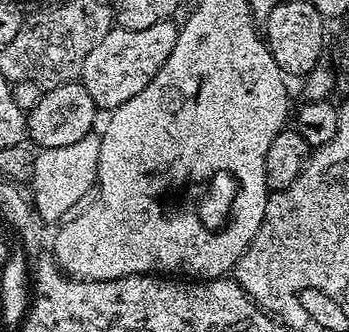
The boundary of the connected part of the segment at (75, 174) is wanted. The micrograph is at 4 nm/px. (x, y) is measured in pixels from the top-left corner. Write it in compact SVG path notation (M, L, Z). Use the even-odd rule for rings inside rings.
M91 133L83 136L83 140L75 140L75 144L63 144L63 148L36 151L33 159L35 172L31 187L34 206L45 224L60 223L63 212L67 212L67 208L77 203L88 190L96 187L100 147L100 137L96 133Z

